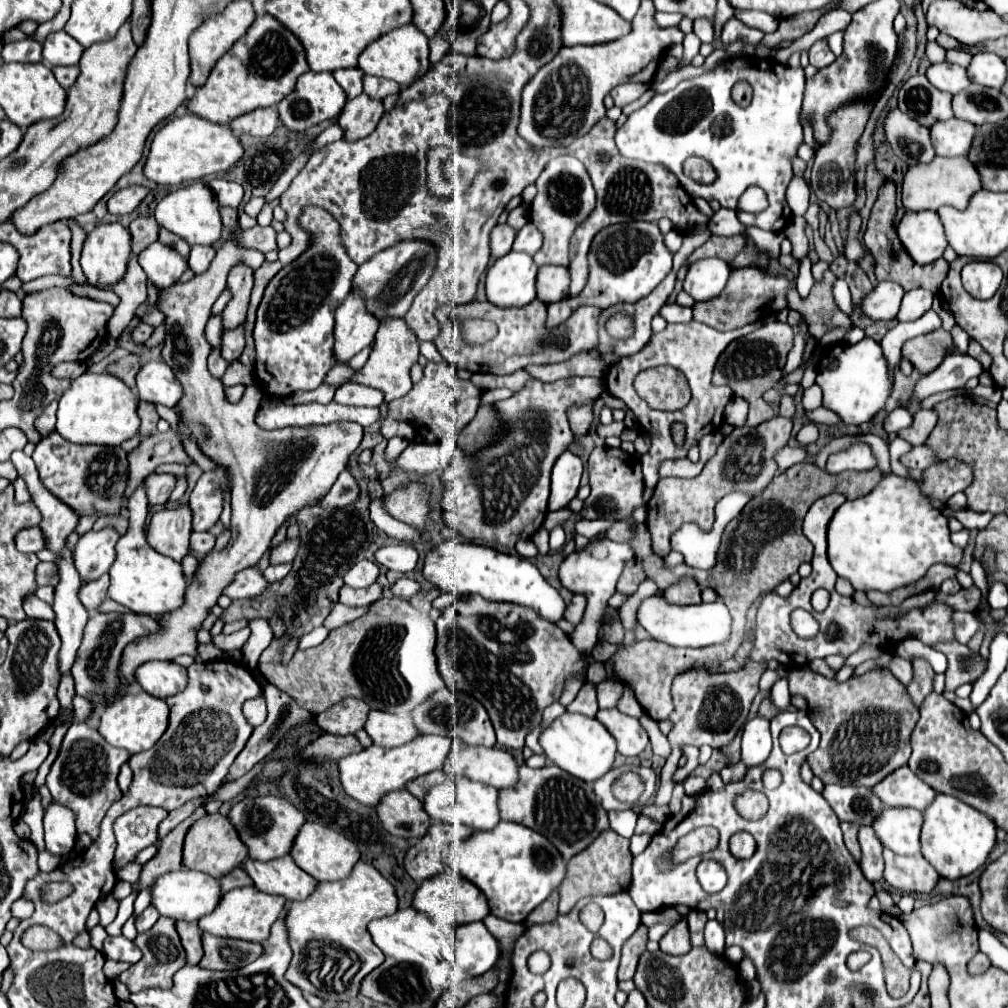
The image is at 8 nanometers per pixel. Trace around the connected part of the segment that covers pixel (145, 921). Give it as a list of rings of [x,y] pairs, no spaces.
[[[149,906],[143,914],[139,914],[137,918],[135,918],[135,928],[137,928],[137,932],[147,932],[155,922],[157,922],[157,910],[153,908],[153,906]]]

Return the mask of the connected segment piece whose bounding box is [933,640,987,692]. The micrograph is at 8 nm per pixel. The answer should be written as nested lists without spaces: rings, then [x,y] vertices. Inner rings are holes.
[[[941,642],[941,646],[933,646],[935,650],[943,652],[949,660],[947,666],[947,686],[945,690],[955,690],[957,686],[965,684],[965,682],[975,682],[987,668],[987,662],[981,658],[981,654],[971,652],[965,644],[959,642]]]

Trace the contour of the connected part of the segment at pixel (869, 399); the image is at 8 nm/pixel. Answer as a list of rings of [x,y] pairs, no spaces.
[[[863,338],[857,344],[835,344],[821,350],[817,366],[817,384],[823,392],[823,406],[833,410],[843,424],[869,422],[887,402],[891,394],[891,382],[887,376],[887,360],[881,352],[879,342]]]

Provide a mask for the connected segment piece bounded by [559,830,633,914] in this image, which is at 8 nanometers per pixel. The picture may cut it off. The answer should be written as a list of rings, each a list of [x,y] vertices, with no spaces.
[[[605,830],[605,834],[599,834],[599,838],[593,840],[587,850],[581,850],[581,854],[573,856],[567,862],[567,874],[559,886],[559,914],[567,914],[585,896],[615,894],[627,890],[631,884],[631,860],[633,854],[629,850],[629,838],[621,838],[613,830]]]

